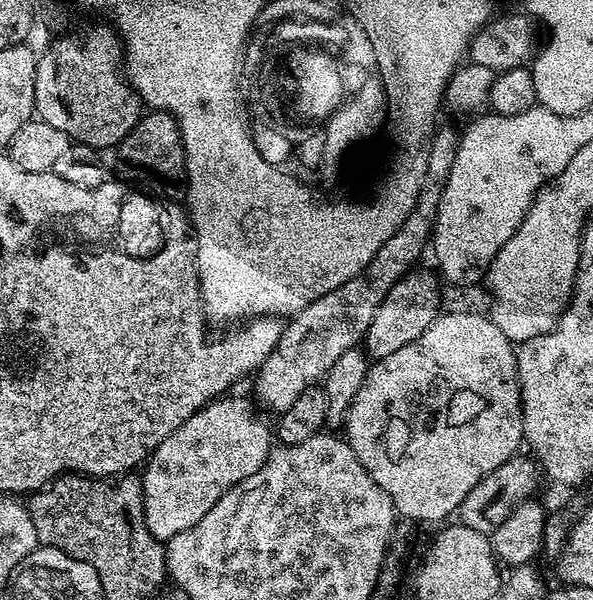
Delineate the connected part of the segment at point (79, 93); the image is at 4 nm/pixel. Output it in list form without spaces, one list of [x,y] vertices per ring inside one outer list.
[[[102,23],[92,25],[83,36],[59,35],[50,44],[48,51],[38,56],[34,110],[37,119],[48,122],[48,126],[56,126],[63,137],[99,150],[107,150],[113,149],[133,130],[138,119],[144,115],[144,105],[126,79],[122,37],[109,23]]]

